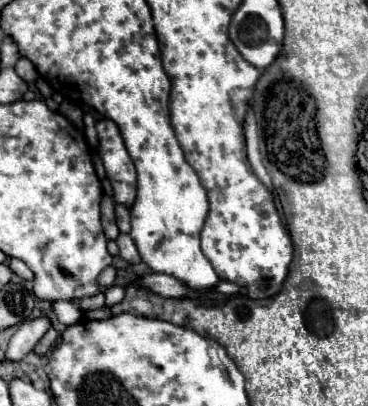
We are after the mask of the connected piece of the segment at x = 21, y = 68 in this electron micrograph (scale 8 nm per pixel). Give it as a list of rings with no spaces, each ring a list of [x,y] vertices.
[[[24,57],[16,63],[16,73],[18,73],[24,81],[28,81],[28,83],[36,81],[36,77],[38,77],[38,71],[34,69],[34,65],[32,65],[30,61],[26,61]]]

